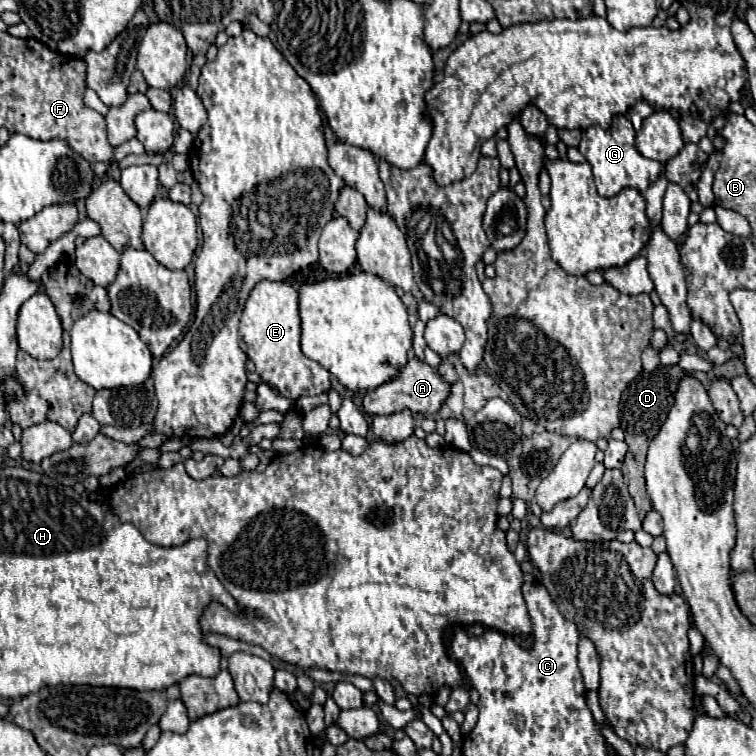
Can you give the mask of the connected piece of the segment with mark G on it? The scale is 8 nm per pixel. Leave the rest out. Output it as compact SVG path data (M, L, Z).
M623 115L615 117L609 129L601 129L599 125L585 129L579 143L579 151L591 163L597 191L603 197L613 197L625 187L635 187L643 193L649 183L653 183L663 171L661 163L645 159L643 155L639 155L639 151L635 151L635 129L631 127L631 121L627 121Z

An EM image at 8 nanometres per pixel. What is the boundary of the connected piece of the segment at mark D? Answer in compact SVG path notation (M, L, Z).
M659 365L651 373L643 371L627 387L627 391L623 393L623 399L621 399L621 421L623 421L623 427L625 427L625 443L629 445L629 451L625 455L625 463L623 463L621 471L623 471L625 483L629 487L629 493L635 499L635 507L639 511L639 517L645 517L645 513L651 511L651 499L645 491L645 479L643 479L643 465L645 465L647 445L649 445L651 437L655 437L659 427L663 425L663 419L667 417L667 411L671 409L677 383L683 375L685 375L685 371L681 367L663 367L663 365Z

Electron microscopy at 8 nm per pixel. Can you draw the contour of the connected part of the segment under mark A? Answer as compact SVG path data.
M413 357L409 363L403 367L397 379L391 383L385 383L383 387L377 387L375 391L369 391L363 399L363 409L371 415L391 415L403 409L409 409L411 413L423 413L423 415L433 415L441 409L445 399L451 395L451 383L447 383L435 367L429 363Z

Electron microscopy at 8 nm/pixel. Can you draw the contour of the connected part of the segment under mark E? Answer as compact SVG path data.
M261 281L251 291L241 323L239 335L245 343L245 353L255 363L255 373L279 391L281 397L297 401L303 395L319 395L329 391L329 371L301 353L301 319L299 319L299 293L289 283Z

